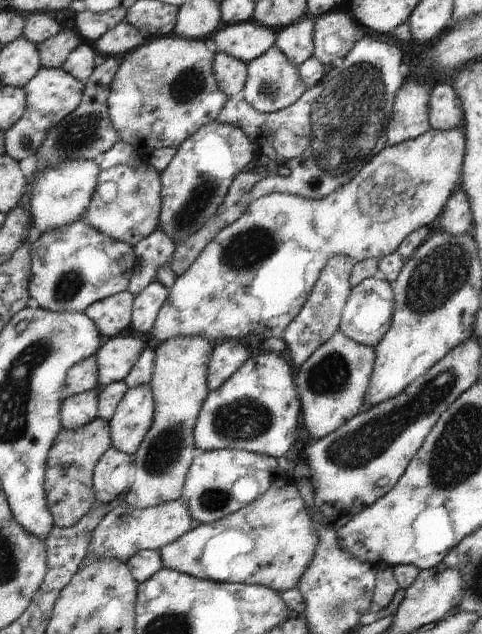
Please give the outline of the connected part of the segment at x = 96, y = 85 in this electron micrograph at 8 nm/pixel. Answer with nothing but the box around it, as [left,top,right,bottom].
[35,56,120,171]

